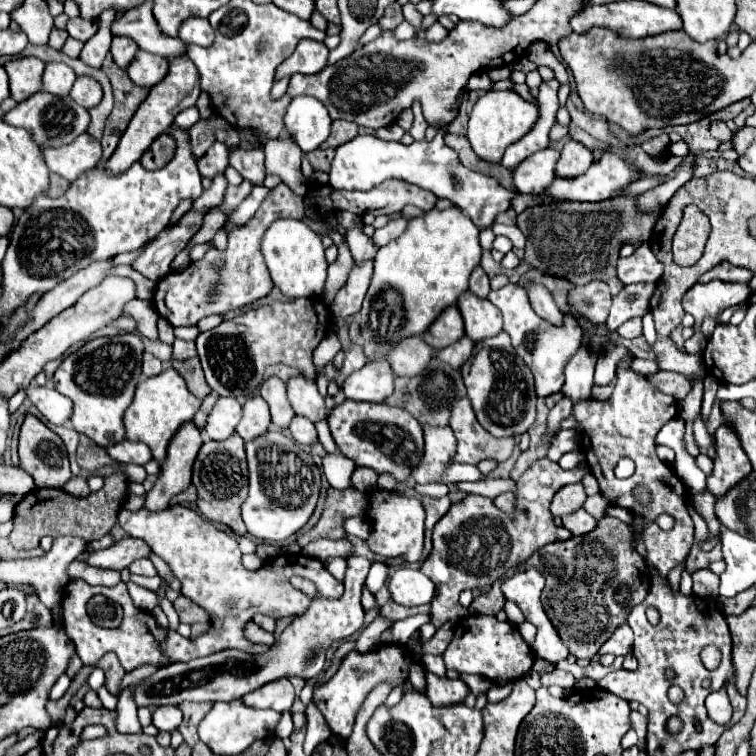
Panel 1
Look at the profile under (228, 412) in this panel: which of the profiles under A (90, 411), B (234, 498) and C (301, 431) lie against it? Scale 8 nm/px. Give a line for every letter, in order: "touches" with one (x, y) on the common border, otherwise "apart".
A: apart
B: touches (220, 439)
C: apart

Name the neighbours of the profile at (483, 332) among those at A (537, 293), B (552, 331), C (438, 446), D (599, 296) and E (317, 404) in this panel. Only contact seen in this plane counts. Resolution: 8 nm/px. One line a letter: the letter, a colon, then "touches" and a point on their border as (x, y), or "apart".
A: apart
B: touches (499, 310)
C: apart
D: apart
E: apart

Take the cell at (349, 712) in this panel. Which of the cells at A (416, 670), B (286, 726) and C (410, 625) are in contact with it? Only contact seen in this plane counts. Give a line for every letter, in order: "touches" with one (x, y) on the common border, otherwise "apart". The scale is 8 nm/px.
A: touches (408, 674)
B: apart
C: touches (398, 644)

